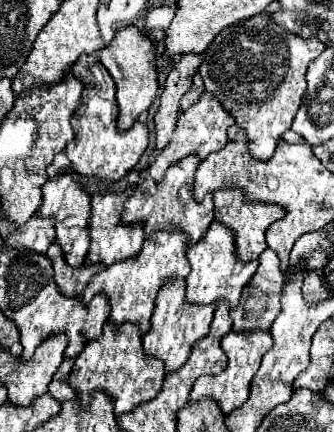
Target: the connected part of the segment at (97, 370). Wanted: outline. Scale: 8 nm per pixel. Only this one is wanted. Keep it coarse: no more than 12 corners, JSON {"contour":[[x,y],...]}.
{"contour":[[110,326],[76,356],[68,384],[116,414],[158,396],[162,362],[146,362],[138,326]]}

